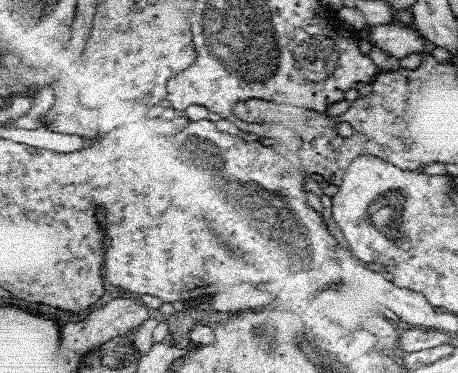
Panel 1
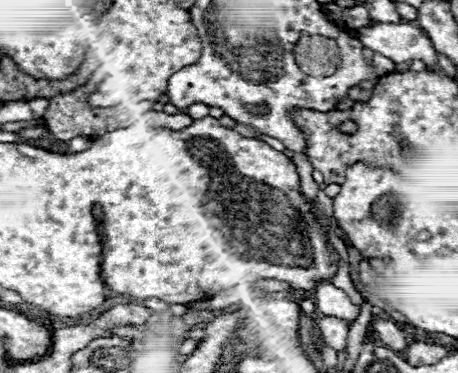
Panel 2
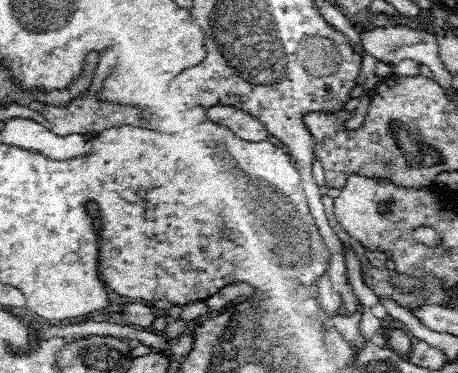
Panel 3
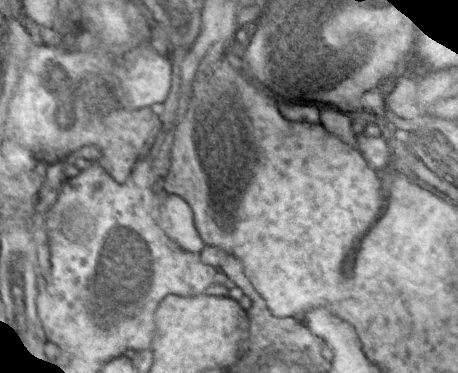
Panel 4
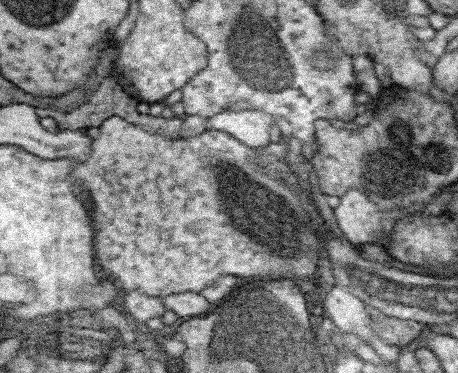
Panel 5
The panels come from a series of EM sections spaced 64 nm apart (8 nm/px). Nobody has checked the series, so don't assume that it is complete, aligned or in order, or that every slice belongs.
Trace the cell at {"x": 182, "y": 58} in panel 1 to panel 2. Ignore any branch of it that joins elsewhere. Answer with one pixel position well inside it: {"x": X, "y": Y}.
{"x": 144, "y": 38}

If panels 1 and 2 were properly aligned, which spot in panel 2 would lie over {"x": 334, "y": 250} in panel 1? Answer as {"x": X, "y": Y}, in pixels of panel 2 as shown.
{"x": 335, "y": 249}

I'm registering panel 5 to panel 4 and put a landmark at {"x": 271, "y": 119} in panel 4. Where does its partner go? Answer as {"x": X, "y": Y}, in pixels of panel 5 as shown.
{"x": 240, "y": 265}

